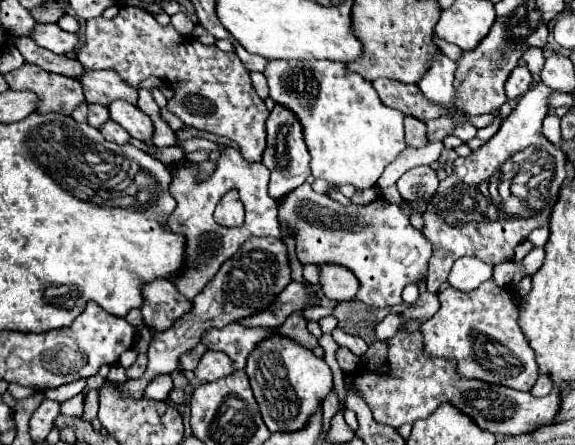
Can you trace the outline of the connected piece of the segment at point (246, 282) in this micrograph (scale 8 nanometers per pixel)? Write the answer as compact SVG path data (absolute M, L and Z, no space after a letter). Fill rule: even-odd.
M269 237L249 239L245 245L239 247L237 255L233 255L227 263L221 265L219 273L213 277L209 287L205 287L205 291L201 291L201 295L195 297L193 309L181 319L177 319L177 323L169 331L161 331L153 335L147 351L151 363L147 365L145 375L135 381L129 379L123 389L127 391L129 397L135 399L143 397L145 385L159 373L171 373L177 367L177 359L181 357L181 353L197 345L203 331L211 327L225 327L231 321L239 321L269 309L275 303L277 295L289 283L291 283L291 269L289 269L285 243L281 239L269 239Z

